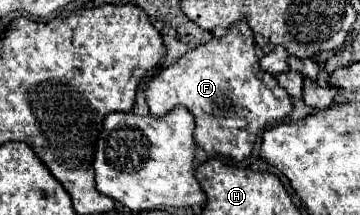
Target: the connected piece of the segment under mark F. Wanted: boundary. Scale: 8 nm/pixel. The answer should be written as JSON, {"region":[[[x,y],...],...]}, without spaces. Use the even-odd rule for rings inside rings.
{"region":[[[242,19],[234,23],[224,37],[214,37],[204,45],[198,45],[190,53],[182,55],[174,65],[156,73],[146,87],[146,101],[156,117],[164,117],[170,107],[184,105],[196,119],[194,141],[212,155],[222,155],[234,161],[242,161],[250,155],[258,133],[262,133],[272,121],[284,121],[288,113],[292,113],[292,101],[286,89],[278,85],[278,81],[260,69],[260,61],[254,49],[254,37],[248,23]]]}

